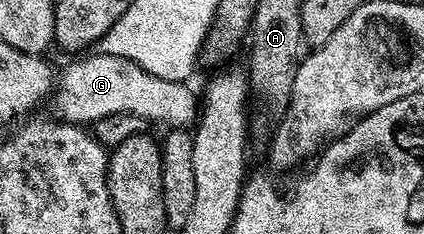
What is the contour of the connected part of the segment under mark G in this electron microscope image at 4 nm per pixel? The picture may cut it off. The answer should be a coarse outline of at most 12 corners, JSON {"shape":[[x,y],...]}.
{"shape":[[96,53],[60,68],[56,118],[115,113],[185,129],[199,99],[185,81]]}

